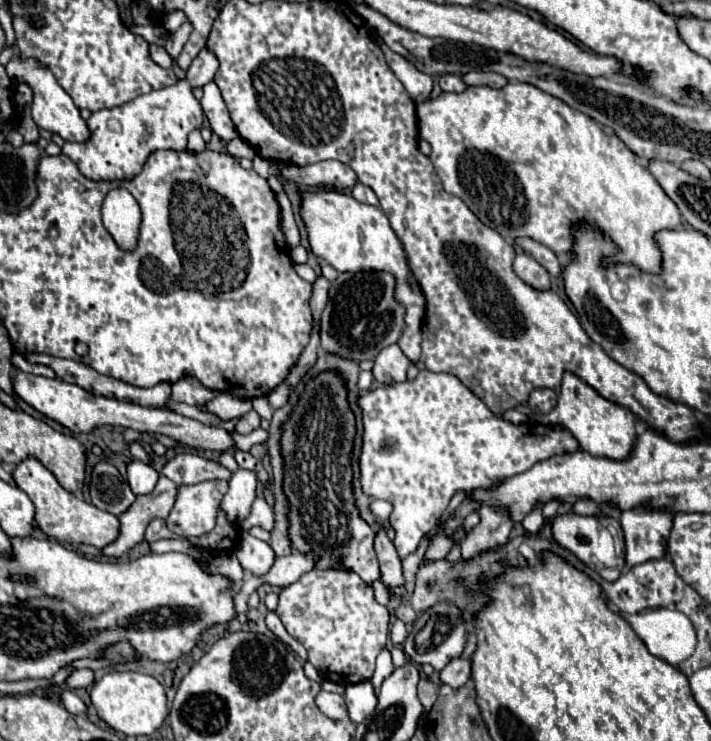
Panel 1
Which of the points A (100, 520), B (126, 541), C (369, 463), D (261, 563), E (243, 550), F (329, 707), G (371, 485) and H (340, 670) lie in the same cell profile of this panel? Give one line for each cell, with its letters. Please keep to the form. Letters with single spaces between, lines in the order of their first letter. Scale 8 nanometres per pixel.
A
B
C G
D E
F
H

